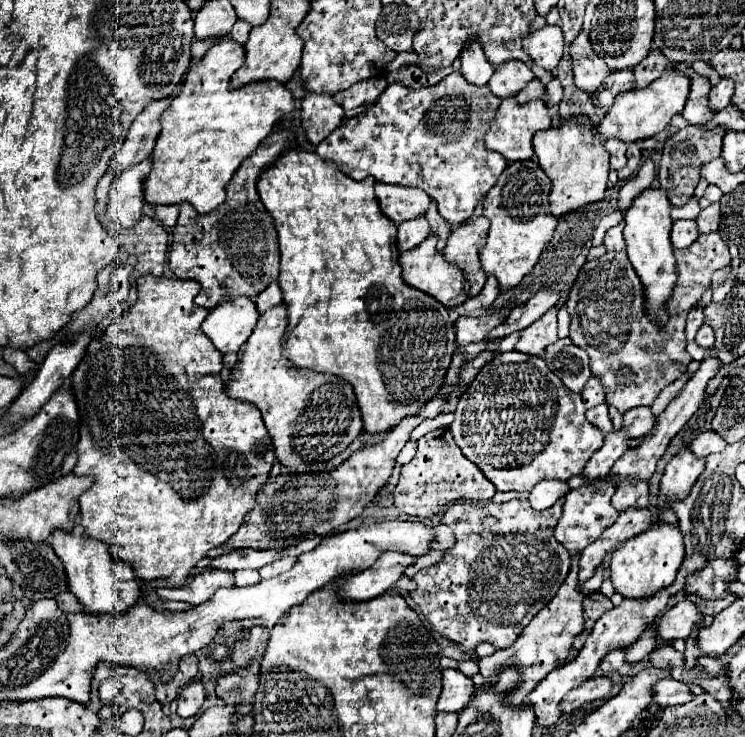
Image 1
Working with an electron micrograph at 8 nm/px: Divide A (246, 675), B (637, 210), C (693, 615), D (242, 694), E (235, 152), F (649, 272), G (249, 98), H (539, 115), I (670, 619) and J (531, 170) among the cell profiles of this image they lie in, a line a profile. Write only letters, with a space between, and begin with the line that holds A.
A D
B F
C I
E G
H
J

